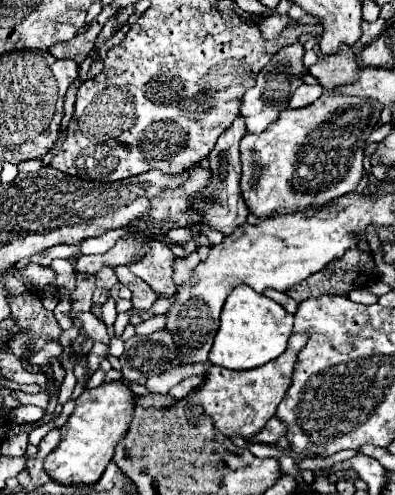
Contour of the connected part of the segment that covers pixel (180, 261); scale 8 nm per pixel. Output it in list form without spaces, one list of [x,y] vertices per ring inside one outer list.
[[[201,246],[186,258],[176,257],[176,259],[174,259],[174,265],[172,265],[174,283],[176,283],[176,285],[182,285],[182,283],[190,281],[193,270],[200,261],[206,259],[209,251],[209,246]]]

